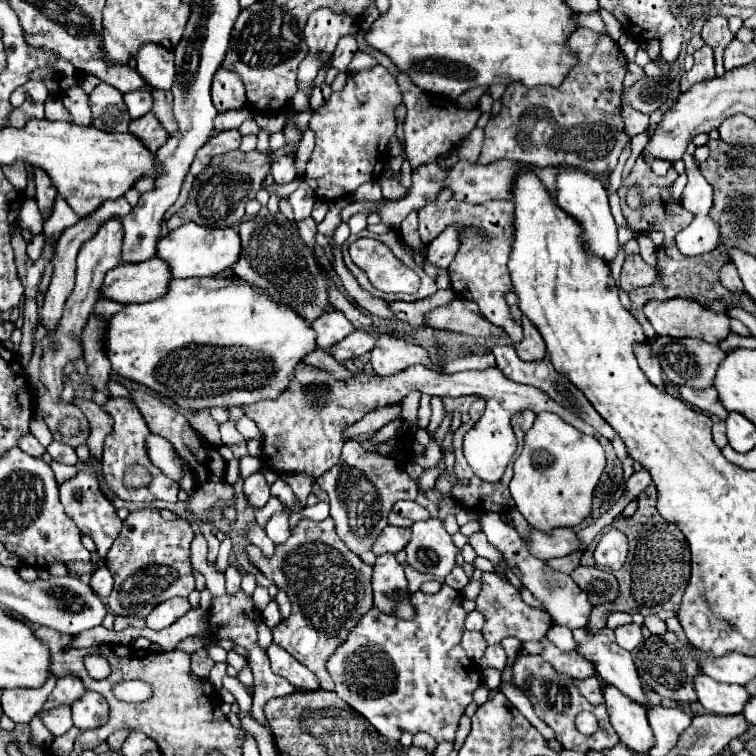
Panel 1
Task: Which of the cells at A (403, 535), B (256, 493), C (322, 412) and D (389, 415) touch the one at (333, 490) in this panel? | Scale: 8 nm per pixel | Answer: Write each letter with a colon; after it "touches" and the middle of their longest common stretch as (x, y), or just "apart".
A: touches (375, 539)
B: apart
C: touches (334, 464)
D: touches (352, 438)

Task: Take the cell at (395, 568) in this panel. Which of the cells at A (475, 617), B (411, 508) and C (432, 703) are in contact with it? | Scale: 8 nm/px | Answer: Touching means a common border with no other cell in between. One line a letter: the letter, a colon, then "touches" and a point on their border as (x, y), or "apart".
A: apart
B: apart
C: touches (396, 616)

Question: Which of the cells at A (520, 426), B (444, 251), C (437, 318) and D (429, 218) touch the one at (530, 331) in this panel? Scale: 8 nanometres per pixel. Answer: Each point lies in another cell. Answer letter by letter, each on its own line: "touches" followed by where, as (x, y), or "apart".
A: apart
B: apart
C: apart
D: touches (522, 335)

